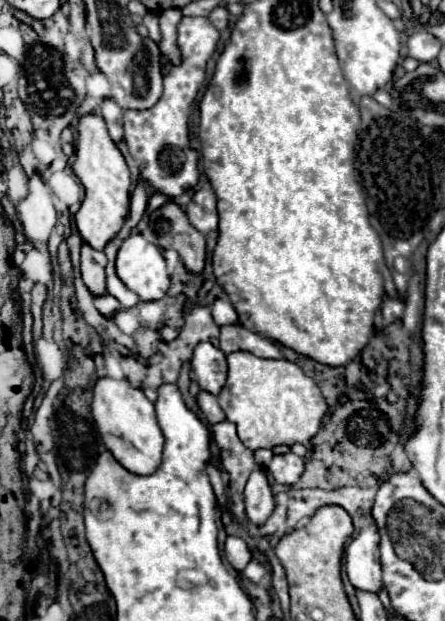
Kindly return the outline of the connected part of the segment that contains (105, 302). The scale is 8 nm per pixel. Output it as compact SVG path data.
M107 294L107 296L95 296L95 308L97 308L99 314L103 314L105 318L113 318L115 312L123 310L123 306L121 306L111 294Z

